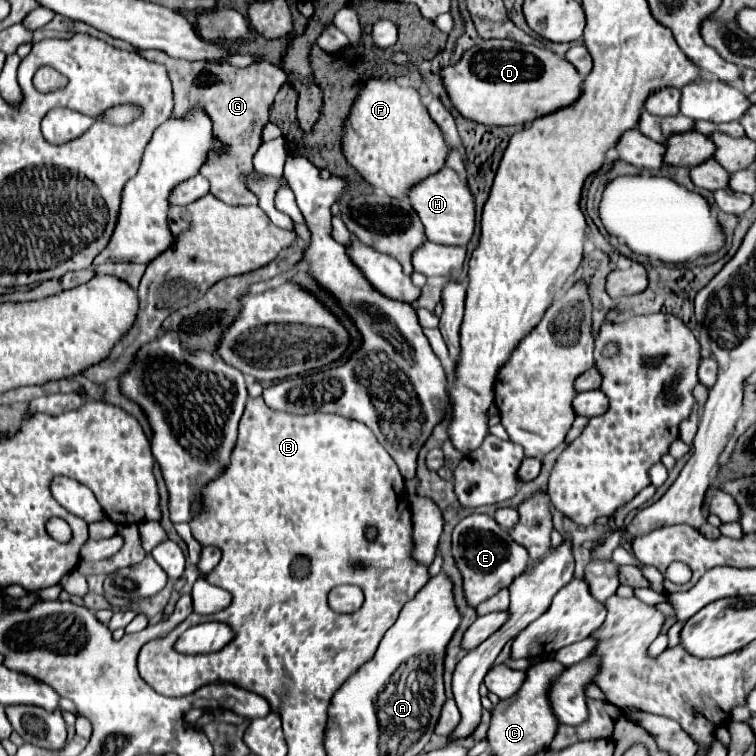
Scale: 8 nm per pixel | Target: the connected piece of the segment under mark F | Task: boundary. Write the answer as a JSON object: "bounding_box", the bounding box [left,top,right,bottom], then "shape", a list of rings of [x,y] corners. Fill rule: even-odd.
{"bounding_box":[341,76,449,196],"shape":[[[389,76],[367,80],[367,84],[363,84],[363,88],[359,90],[359,96],[355,96],[351,112],[345,120],[341,150],[347,162],[363,176],[363,180],[367,180],[373,188],[385,190],[389,196],[405,196],[411,184],[437,172],[449,154],[439,128],[435,126],[435,122],[431,122],[427,108],[419,102],[417,90],[399,86]]]}

